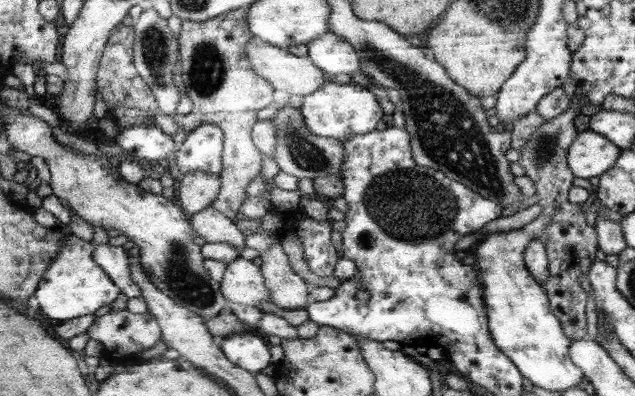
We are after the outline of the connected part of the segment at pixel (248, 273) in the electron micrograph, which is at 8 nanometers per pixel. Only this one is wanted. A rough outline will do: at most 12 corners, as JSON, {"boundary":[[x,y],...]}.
{"boundary":[[241,256],[226,263],[220,288],[229,302],[272,302],[260,266]]}

